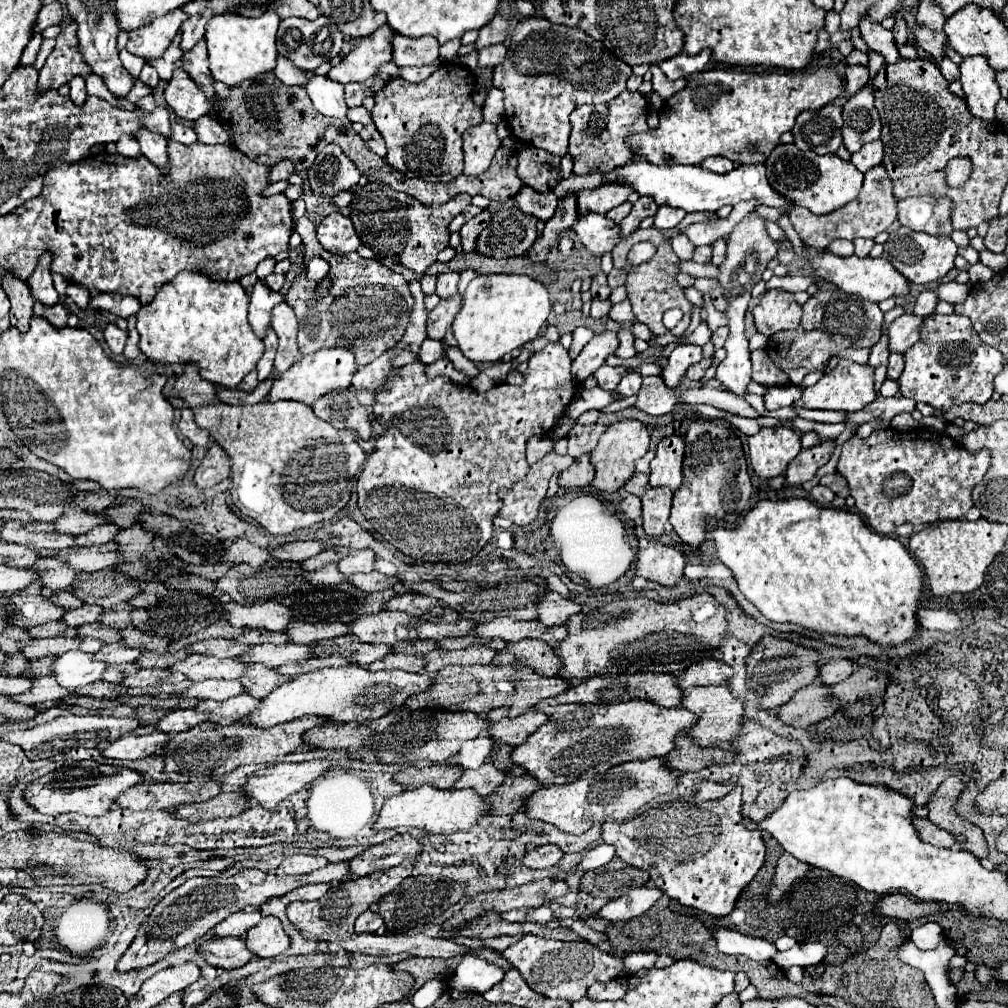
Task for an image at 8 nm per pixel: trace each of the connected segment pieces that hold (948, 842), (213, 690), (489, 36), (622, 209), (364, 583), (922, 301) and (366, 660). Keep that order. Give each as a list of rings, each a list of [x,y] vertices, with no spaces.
[[[919,818],[919,822],[913,820],[913,824],[919,830],[921,840],[927,840],[927,842],[939,846],[939,848],[957,848],[959,846],[959,840],[955,838],[955,834],[939,828],[929,818]]]
[[[203,680],[203,682],[195,682],[185,694],[187,698],[213,698],[213,700],[227,700],[231,696],[239,696],[241,692],[245,692],[245,686],[241,684],[241,680]]]
[[[493,16],[481,30],[479,30],[479,38],[475,42],[477,50],[491,46],[491,44],[499,44],[507,40],[507,20],[503,16]]]
[[[625,202],[625,204],[621,204],[621,206],[617,206],[617,208],[613,208],[611,212],[607,212],[605,216],[609,218],[609,220],[613,220],[615,224],[619,224],[627,214],[631,212],[631,202]]]
[[[369,572],[369,574],[355,574],[355,576],[349,576],[349,582],[365,592],[377,592],[377,590],[387,590],[387,588],[393,588],[395,584],[399,582],[397,578],[391,578],[391,576],[385,576],[381,572]]]
[[[925,290],[925,292],[919,294],[913,312],[919,314],[919,316],[931,316],[933,310],[935,310],[935,304],[937,304],[937,296],[935,296],[935,292]]]
[[[357,644],[357,648],[351,652],[351,660],[363,666],[385,658],[391,652],[393,652],[393,646],[387,646],[387,644]]]

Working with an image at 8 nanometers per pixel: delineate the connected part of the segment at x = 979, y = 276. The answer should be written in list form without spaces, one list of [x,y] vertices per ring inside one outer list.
[[[977,262],[977,264],[969,266],[969,268],[967,268],[967,272],[969,272],[969,276],[971,276],[971,280],[973,280],[975,284],[977,284],[977,282],[987,282],[987,280],[995,274],[991,268],[983,266],[981,262]]]

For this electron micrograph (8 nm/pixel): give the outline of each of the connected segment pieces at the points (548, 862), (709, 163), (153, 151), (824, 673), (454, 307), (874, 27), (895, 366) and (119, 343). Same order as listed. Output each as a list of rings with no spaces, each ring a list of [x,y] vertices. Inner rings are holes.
[[[545,844],[539,848],[533,848],[525,854],[525,864],[527,868],[551,868],[561,860],[563,852],[559,846],[553,844]]]
[[[713,156],[713,158],[703,160],[701,168],[709,170],[709,172],[723,174],[723,172],[731,172],[731,168],[735,168],[735,166],[733,166],[733,162],[731,162],[731,160],[727,160],[727,158],[723,158],[723,156]]]
[[[139,126],[137,142],[141,146],[143,156],[147,156],[153,164],[157,164],[161,168],[161,172],[167,172],[167,154],[165,154],[167,138],[157,134],[157,132],[147,130],[145,126]]]
[[[839,658],[839,660],[825,660],[821,666],[821,674],[819,680],[823,684],[837,684],[841,680],[845,680],[847,676],[851,676],[851,672],[855,672],[855,668],[859,668],[857,660],[851,658]]]
[[[461,294],[443,298],[427,318],[427,336],[433,340],[443,340],[447,328],[451,328],[457,312],[461,308]]]
[[[865,18],[861,22],[859,30],[861,30],[861,36],[863,36],[865,44],[869,48],[873,48],[875,52],[883,54],[887,64],[895,64],[897,60],[901,60],[901,54],[897,50],[897,44],[893,40],[893,32],[891,30],[885,30],[881,24],[871,22],[869,18]]]
[[[891,352],[891,356],[889,356],[889,370],[887,370],[887,378],[897,380],[899,374],[903,372],[903,364],[905,364],[903,354],[901,354],[901,352]]]
[[[107,324],[107,328],[105,328],[103,334],[105,334],[105,340],[107,340],[111,352],[121,354],[123,348],[125,348],[125,342],[127,342],[127,332],[119,330],[115,324]]]

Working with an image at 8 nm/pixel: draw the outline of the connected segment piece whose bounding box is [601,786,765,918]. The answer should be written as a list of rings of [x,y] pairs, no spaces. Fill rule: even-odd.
[[[735,786],[727,796],[707,802],[669,802],[651,808],[627,822],[605,822],[603,842],[617,848],[617,856],[631,864],[647,870],[657,888],[685,906],[707,912],[715,918],[725,918],[735,910],[735,904],[745,886],[755,878],[765,862],[765,842],[761,830],[749,830],[743,824],[741,814],[741,786]]]

